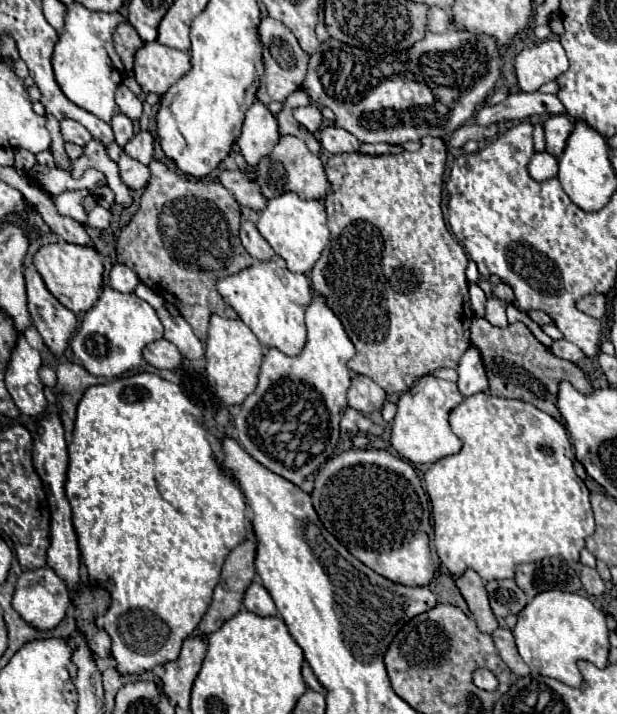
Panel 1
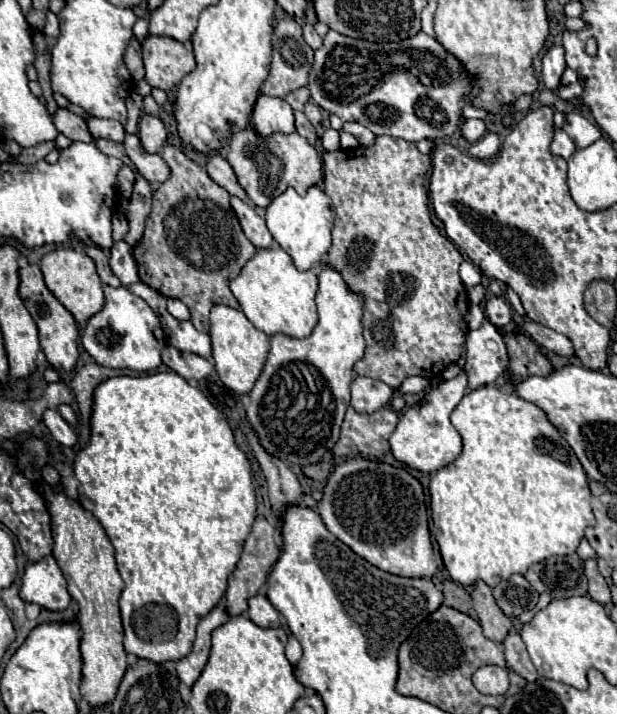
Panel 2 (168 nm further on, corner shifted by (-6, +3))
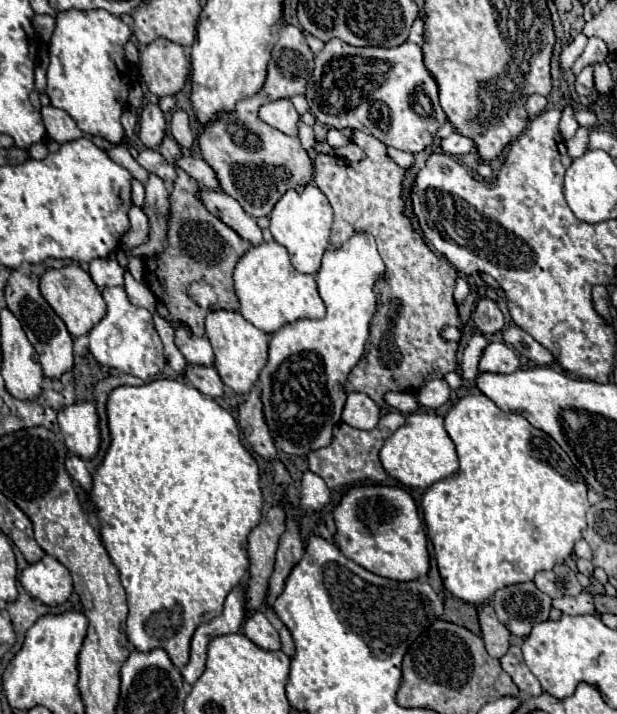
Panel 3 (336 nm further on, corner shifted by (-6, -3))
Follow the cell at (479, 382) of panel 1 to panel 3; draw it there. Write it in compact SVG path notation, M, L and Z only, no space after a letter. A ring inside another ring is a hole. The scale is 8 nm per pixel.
M490 342L480 358L478 372L492 372L492 374L510 374L520 368L520 360L510 346L504 342Z

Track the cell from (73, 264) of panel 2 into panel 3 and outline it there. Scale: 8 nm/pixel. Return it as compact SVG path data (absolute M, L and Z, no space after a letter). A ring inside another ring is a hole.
M76 262L66 264L62 268L48 268L40 276L40 290L42 290L42 296L46 298L46 302L54 308L54 312L66 322L68 332L72 336L88 334L90 328L94 324L98 324L98 320L102 320L102 316L106 314L106 302L104 302L100 290L92 282L90 274L86 270L82 270L82 266Z

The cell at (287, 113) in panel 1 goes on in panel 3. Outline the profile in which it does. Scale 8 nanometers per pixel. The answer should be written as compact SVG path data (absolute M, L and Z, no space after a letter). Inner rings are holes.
M302 120L298 122L298 138L300 138L300 142L302 142L302 146L304 146L304 150L310 150L314 144L316 144L316 140L314 140L314 132L312 132L312 128L310 126L306 126Z

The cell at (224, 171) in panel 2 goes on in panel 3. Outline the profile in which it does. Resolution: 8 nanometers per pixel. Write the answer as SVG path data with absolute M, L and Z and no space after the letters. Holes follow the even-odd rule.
M182 156L178 160L178 166L182 170L186 170L194 180L198 180L202 186L206 186L208 190L218 190L220 182L216 178L216 172L210 168L210 164L202 158L192 158L192 156Z

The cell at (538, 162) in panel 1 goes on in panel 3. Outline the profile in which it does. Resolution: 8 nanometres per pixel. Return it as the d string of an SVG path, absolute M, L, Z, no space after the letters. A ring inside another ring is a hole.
M578 128L578 132L566 140L566 148L568 148L568 156L570 158L578 158L586 152L586 140L588 140L588 128Z

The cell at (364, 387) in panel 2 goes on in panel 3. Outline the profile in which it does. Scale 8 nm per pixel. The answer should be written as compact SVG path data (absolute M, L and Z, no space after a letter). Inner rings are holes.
M364 392L348 394L342 412L342 422L360 430L372 430L378 424L378 418L380 418L380 406L368 394Z

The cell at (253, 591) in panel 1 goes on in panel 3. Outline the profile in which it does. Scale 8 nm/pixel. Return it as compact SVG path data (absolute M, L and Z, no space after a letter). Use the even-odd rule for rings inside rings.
M254 612L252 616L248 616L248 620L244 624L244 634L250 640L254 640L254 644L258 644L260 648L266 648L266 650L280 648L278 630L270 624L266 614L262 614L262 612Z

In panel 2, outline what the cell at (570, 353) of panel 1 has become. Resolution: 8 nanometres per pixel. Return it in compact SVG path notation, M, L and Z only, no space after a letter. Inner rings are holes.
M526 320L524 326L522 326L522 330L524 330L524 334L530 336L538 346L542 346L542 348L546 348L546 350L550 350L550 352L556 352L556 354L560 354L560 356L574 356L572 342L570 342L566 336L554 332L552 328L546 328L546 326L540 326L540 324L536 324L536 322Z

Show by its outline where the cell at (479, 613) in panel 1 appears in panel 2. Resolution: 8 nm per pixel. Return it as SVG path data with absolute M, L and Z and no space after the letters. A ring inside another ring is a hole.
M478 582L472 590L472 600L474 600L474 610L478 614L484 636L490 640L502 642L512 628L512 620L504 616L504 612L494 602L492 588L486 586L484 582Z

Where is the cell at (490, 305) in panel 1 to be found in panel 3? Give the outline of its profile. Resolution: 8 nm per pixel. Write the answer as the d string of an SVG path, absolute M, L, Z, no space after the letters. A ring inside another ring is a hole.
M484 298L476 304L476 312L472 314L476 326L484 334L496 334L504 328L504 314L498 304L490 298Z

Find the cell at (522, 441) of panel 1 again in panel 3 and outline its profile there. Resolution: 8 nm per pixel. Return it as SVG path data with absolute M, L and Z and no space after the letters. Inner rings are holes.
M484 394L464 396L444 416L444 424L456 444L460 468L426 490L422 498L424 522L448 592L464 602L482 604L498 588L528 582L536 572L562 564L574 552L574 544L586 528L586 512L590 508L586 482L568 454L546 432L534 428L518 412L500 410Z

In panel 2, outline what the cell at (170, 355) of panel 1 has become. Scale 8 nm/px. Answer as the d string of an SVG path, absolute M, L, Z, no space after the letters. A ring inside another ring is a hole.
M166 346L162 350L162 362L186 380L204 380L214 370L214 366L206 358L192 352L180 352L172 346Z

